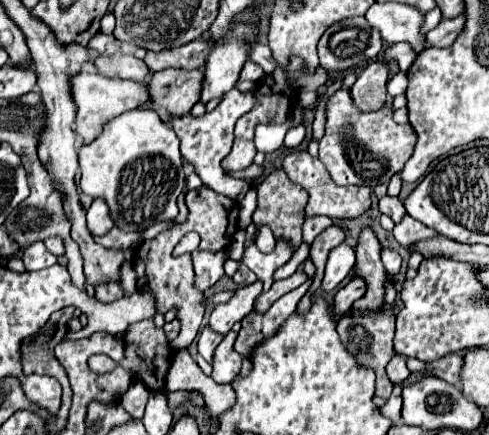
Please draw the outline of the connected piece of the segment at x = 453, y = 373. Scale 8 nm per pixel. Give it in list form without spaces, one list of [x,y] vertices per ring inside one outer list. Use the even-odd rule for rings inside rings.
[[[456,353],[446,355],[438,361],[430,361],[430,363],[424,363],[418,359],[408,359],[408,369],[412,373],[430,373],[432,377],[438,377],[438,379],[442,379],[446,383],[454,383],[454,385],[460,383],[460,365],[462,365],[462,357]]]

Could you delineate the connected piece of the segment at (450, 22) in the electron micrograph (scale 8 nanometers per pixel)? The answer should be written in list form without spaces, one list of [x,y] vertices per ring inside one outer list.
[[[466,15],[442,19],[434,29],[430,29],[426,33],[428,47],[450,47],[456,41],[456,37],[460,35],[460,31],[464,29],[464,23],[466,23]]]

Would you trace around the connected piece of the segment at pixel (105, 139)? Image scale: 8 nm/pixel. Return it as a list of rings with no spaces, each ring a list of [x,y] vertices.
[[[132,109],[132,111],[126,111],[126,113],[110,119],[104,125],[102,133],[80,149],[78,161],[80,161],[80,169],[82,169],[82,179],[80,179],[82,191],[86,195],[94,197],[94,203],[86,215],[88,229],[92,235],[106,235],[114,227],[114,223],[124,231],[142,231],[154,223],[174,219],[178,215],[178,197],[184,189],[180,139],[176,137],[174,129],[168,123],[164,123],[154,109]]]

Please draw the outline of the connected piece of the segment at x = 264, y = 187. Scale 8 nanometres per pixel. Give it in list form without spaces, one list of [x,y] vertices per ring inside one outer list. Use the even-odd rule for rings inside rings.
[[[282,169],[272,171],[260,185],[258,185],[258,209],[254,211],[254,223],[256,227],[270,225],[276,239],[288,239],[292,241],[294,249],[302,243],[302,223],[304,223],[304,205],[308,203],[308,193],[300,189],[298,185],[292,185],[288,177],[284,177]]]

